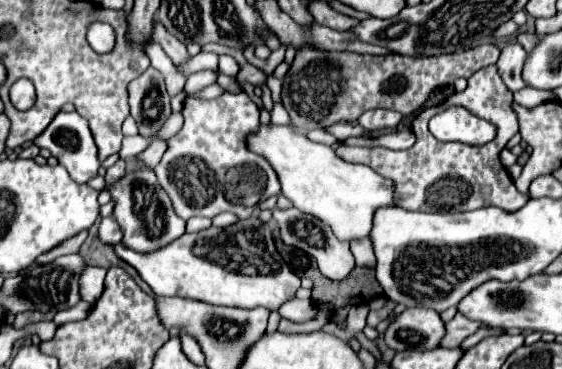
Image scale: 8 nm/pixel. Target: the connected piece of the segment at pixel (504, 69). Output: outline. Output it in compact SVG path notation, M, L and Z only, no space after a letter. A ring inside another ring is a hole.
M517 42L507 44L501 50L501 56L499 56L499 62L497 62L497 70L499 70L499 76L503 78L505 86L511 92L517 92L519 88L527 86L525 80L523 80L523 76L521 76L521 68L525 64L525 56L527 56L527 52Z

